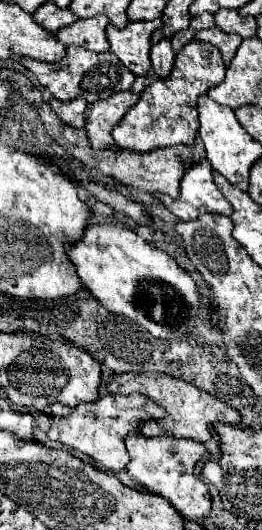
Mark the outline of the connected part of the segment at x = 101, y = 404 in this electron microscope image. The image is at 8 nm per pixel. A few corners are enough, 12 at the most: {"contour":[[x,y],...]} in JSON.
{"contour":[[144,394],[50,404],[48,438],[104,472],[130,460],[126,434],[164,410]]}

